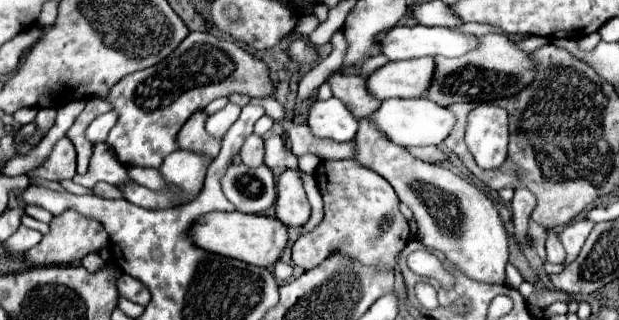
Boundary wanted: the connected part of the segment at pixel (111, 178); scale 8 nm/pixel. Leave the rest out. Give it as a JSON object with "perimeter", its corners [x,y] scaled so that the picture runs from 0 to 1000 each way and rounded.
{"perimeter":[[[171,447],[152,453],[152,478],[149,478],[142,541],[120,553],[120,572],[132,578],[132,584],[142,584],[142,591],[152,591],[152,578],[163,566],[183,578],[197,578],[197,572],[213,566],[204,522],[194,516],[184,472]]]}

